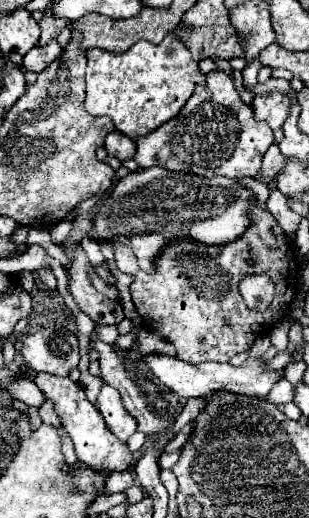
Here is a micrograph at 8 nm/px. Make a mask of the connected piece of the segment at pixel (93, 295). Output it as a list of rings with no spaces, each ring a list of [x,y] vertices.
[[[80,244],[70,246],[72,266],[68,268],[70,278],[70,292],[80,306],[84,314],[88,314],[96,324],[118,324],[124,318],[122,306],[114,300],[108,300],[104,294],[100,294],[92,282],[90,282],[90,270],[92,264],[88,262],[88,256]]]

